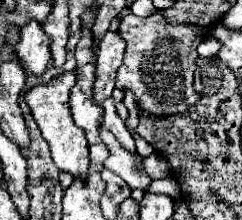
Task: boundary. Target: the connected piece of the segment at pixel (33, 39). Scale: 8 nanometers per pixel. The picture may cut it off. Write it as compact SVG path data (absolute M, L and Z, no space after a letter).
M30 21L26 27L20 29L20 41L16 45L16 55L26 73L42 75L46 71L46 67L50 65L48 45L50 45L50 39L44 33L40 23Z

